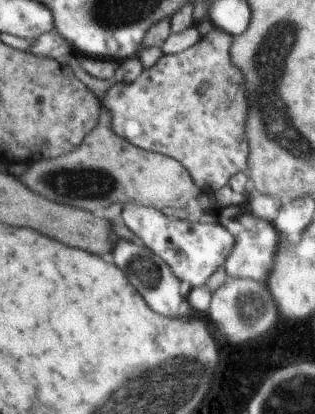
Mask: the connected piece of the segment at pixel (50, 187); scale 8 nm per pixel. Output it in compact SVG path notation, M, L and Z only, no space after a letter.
M70 54L63 62L70 66L75 75L97 96L102 104L97 125L88 138L76 151L66 156L54 157L54 160L42 159L34 164L26 174L20 176L29 190L49 198L57 203L72 205L93 214L114 203L136 202L149 207L184 208L188 200L198 196L198 187L192 177L178 164L178 160L168 158L164 154L148 152L142 147L132 146L131 142L120 138L113 131L112 113L104 107L104 100L117 80L99 79L92 76L82 65L76 54Z

